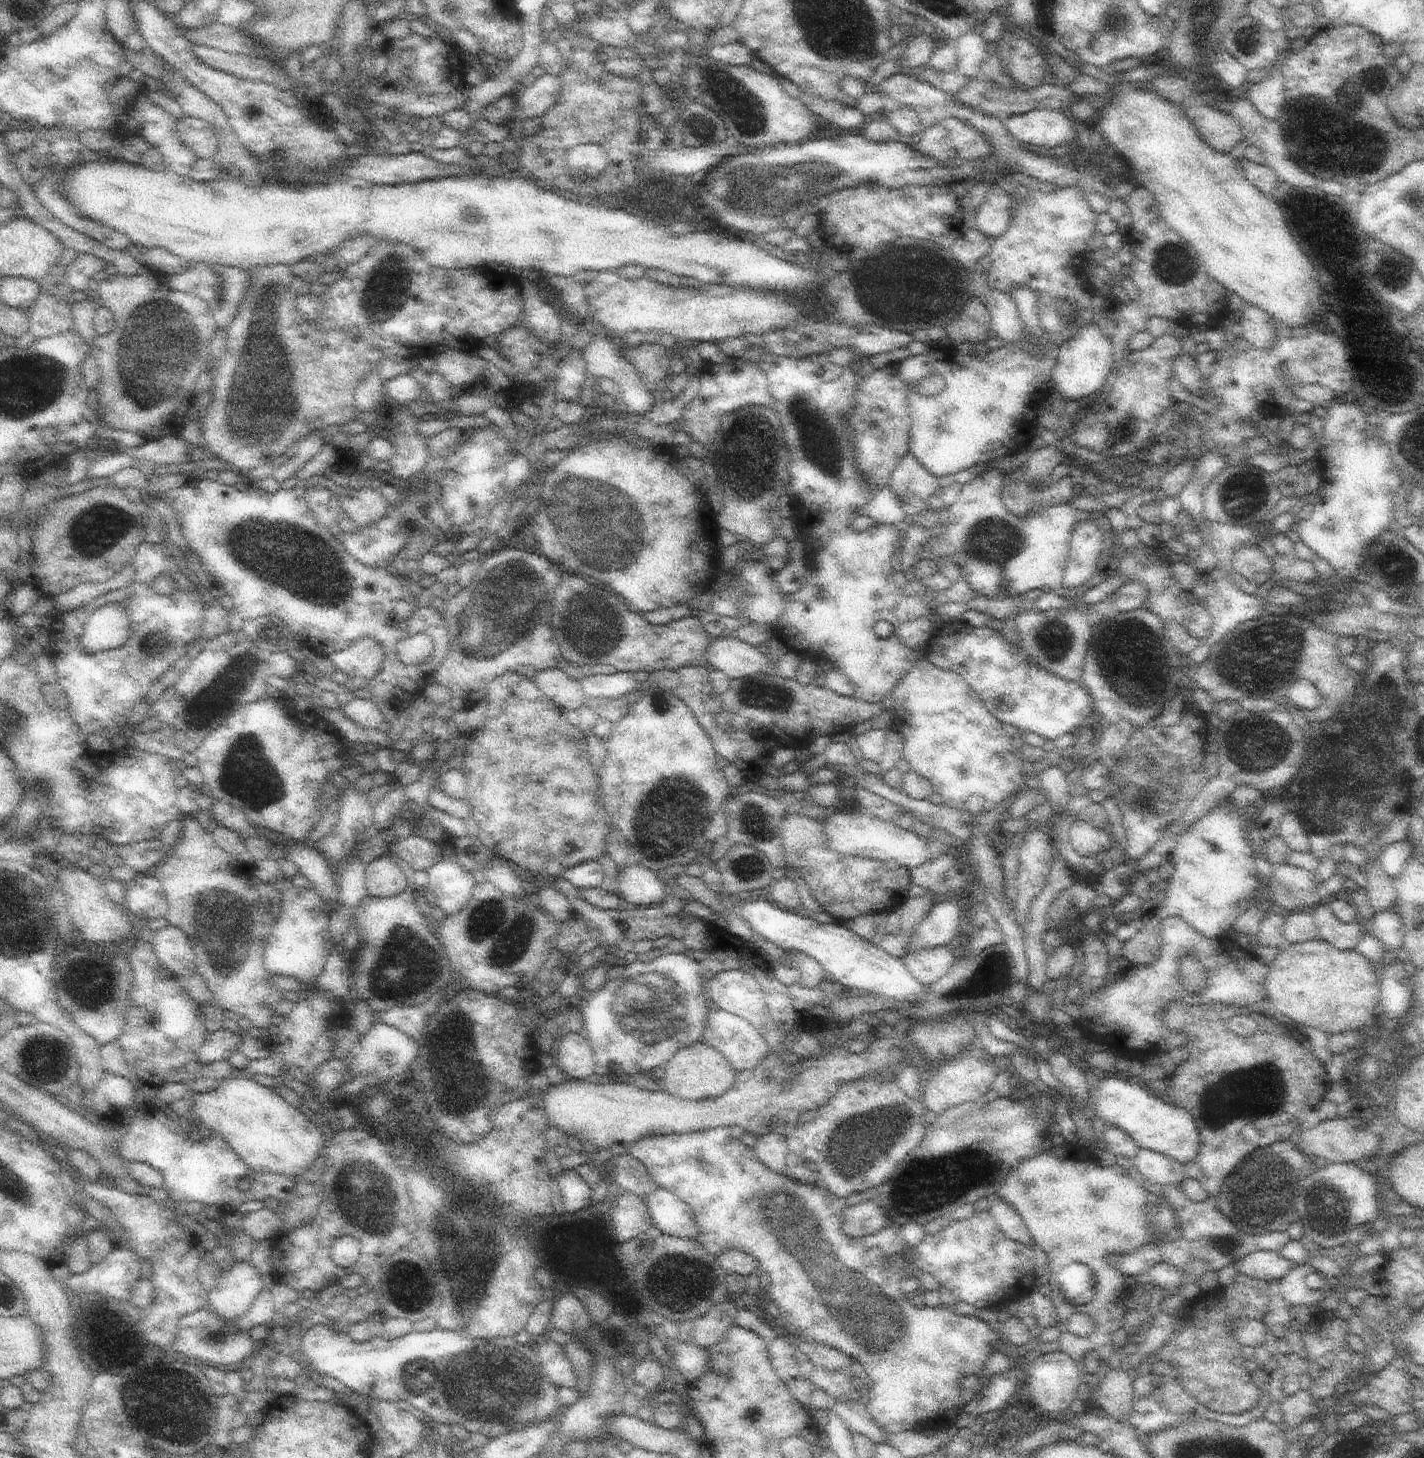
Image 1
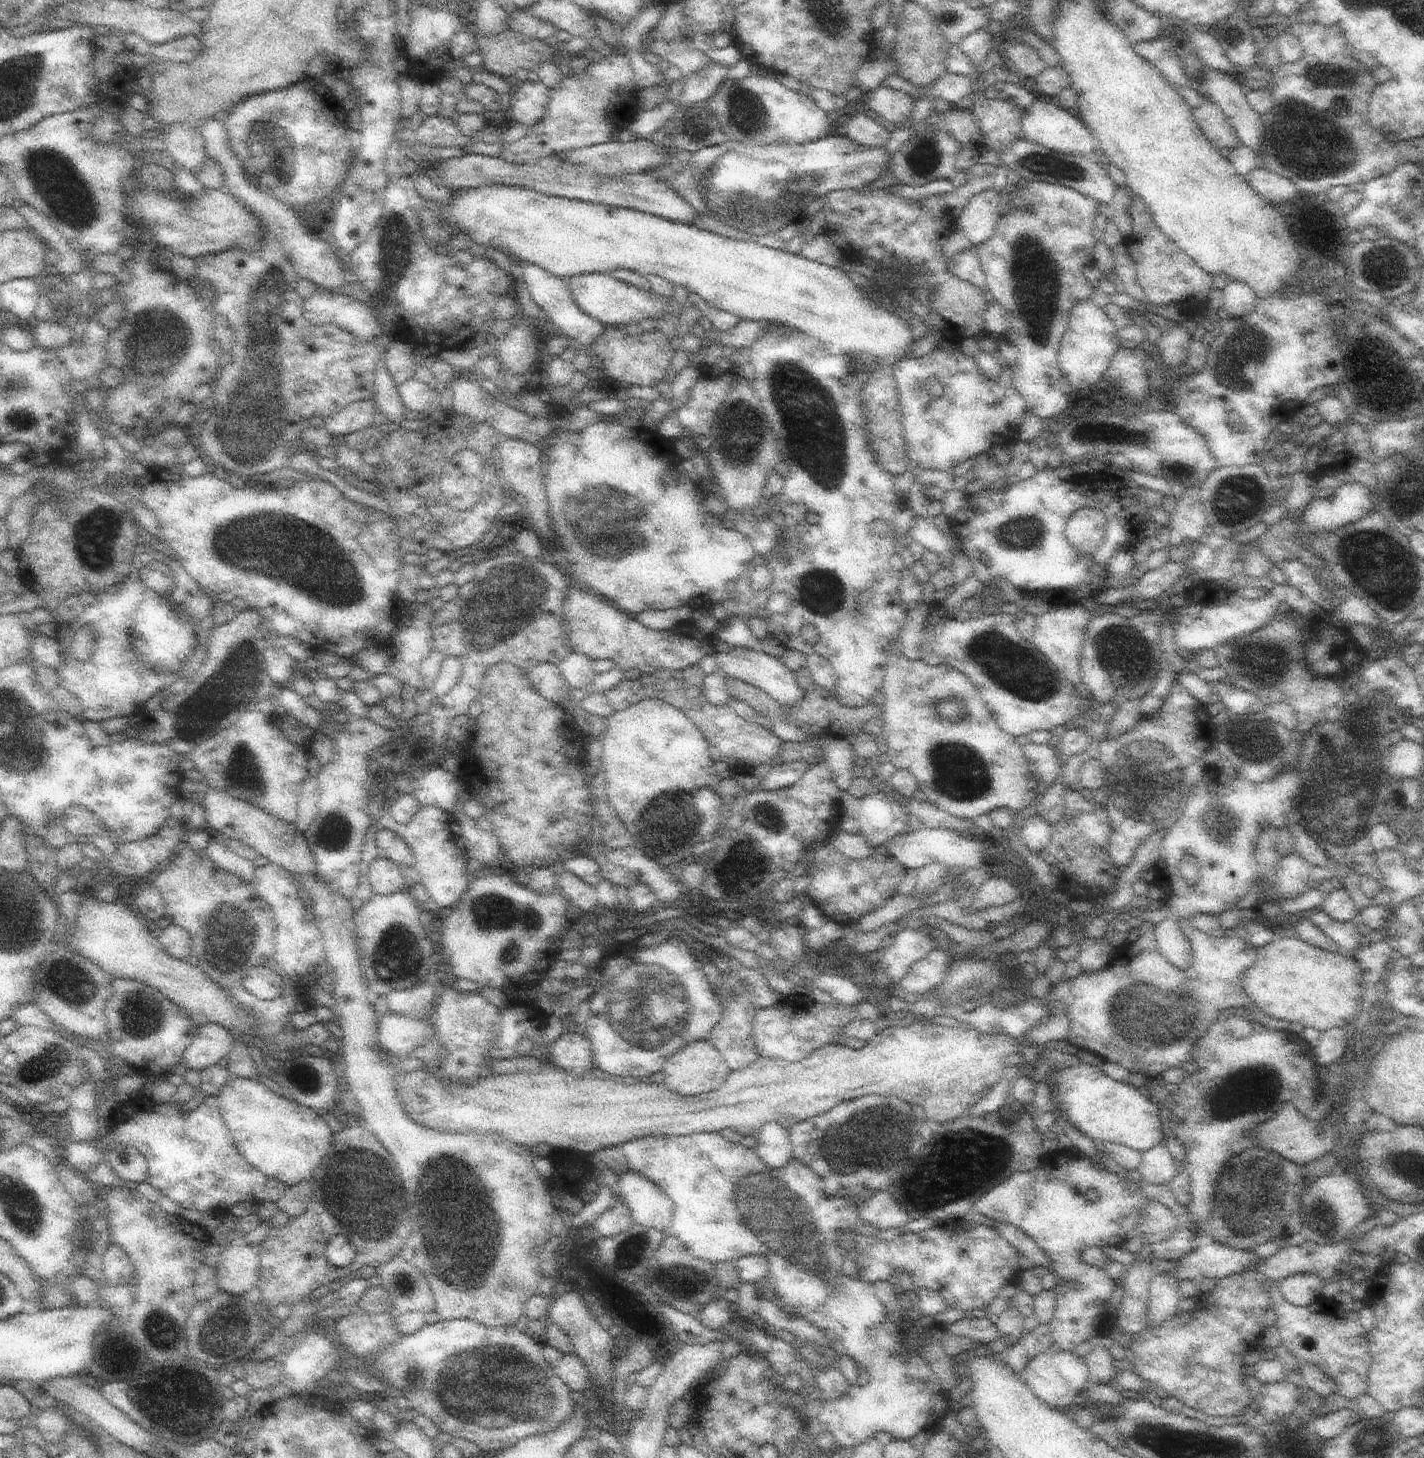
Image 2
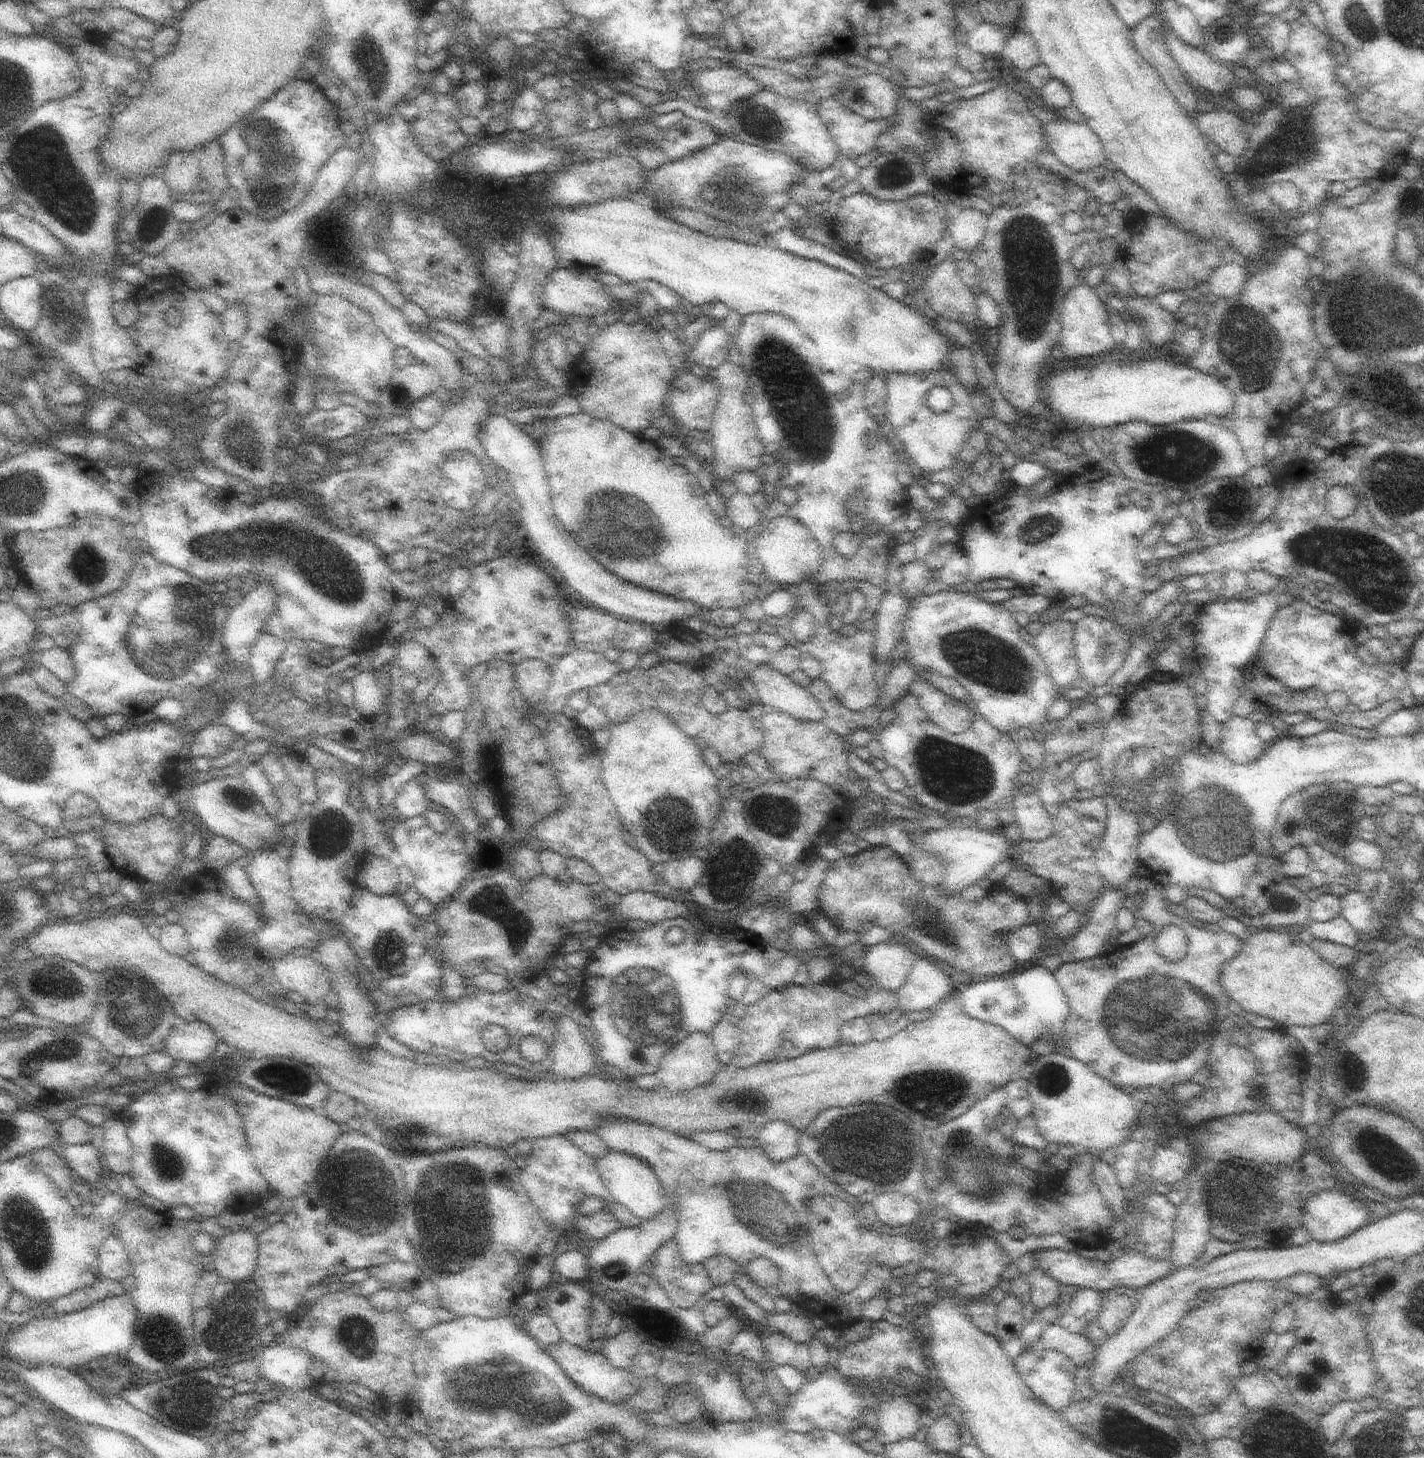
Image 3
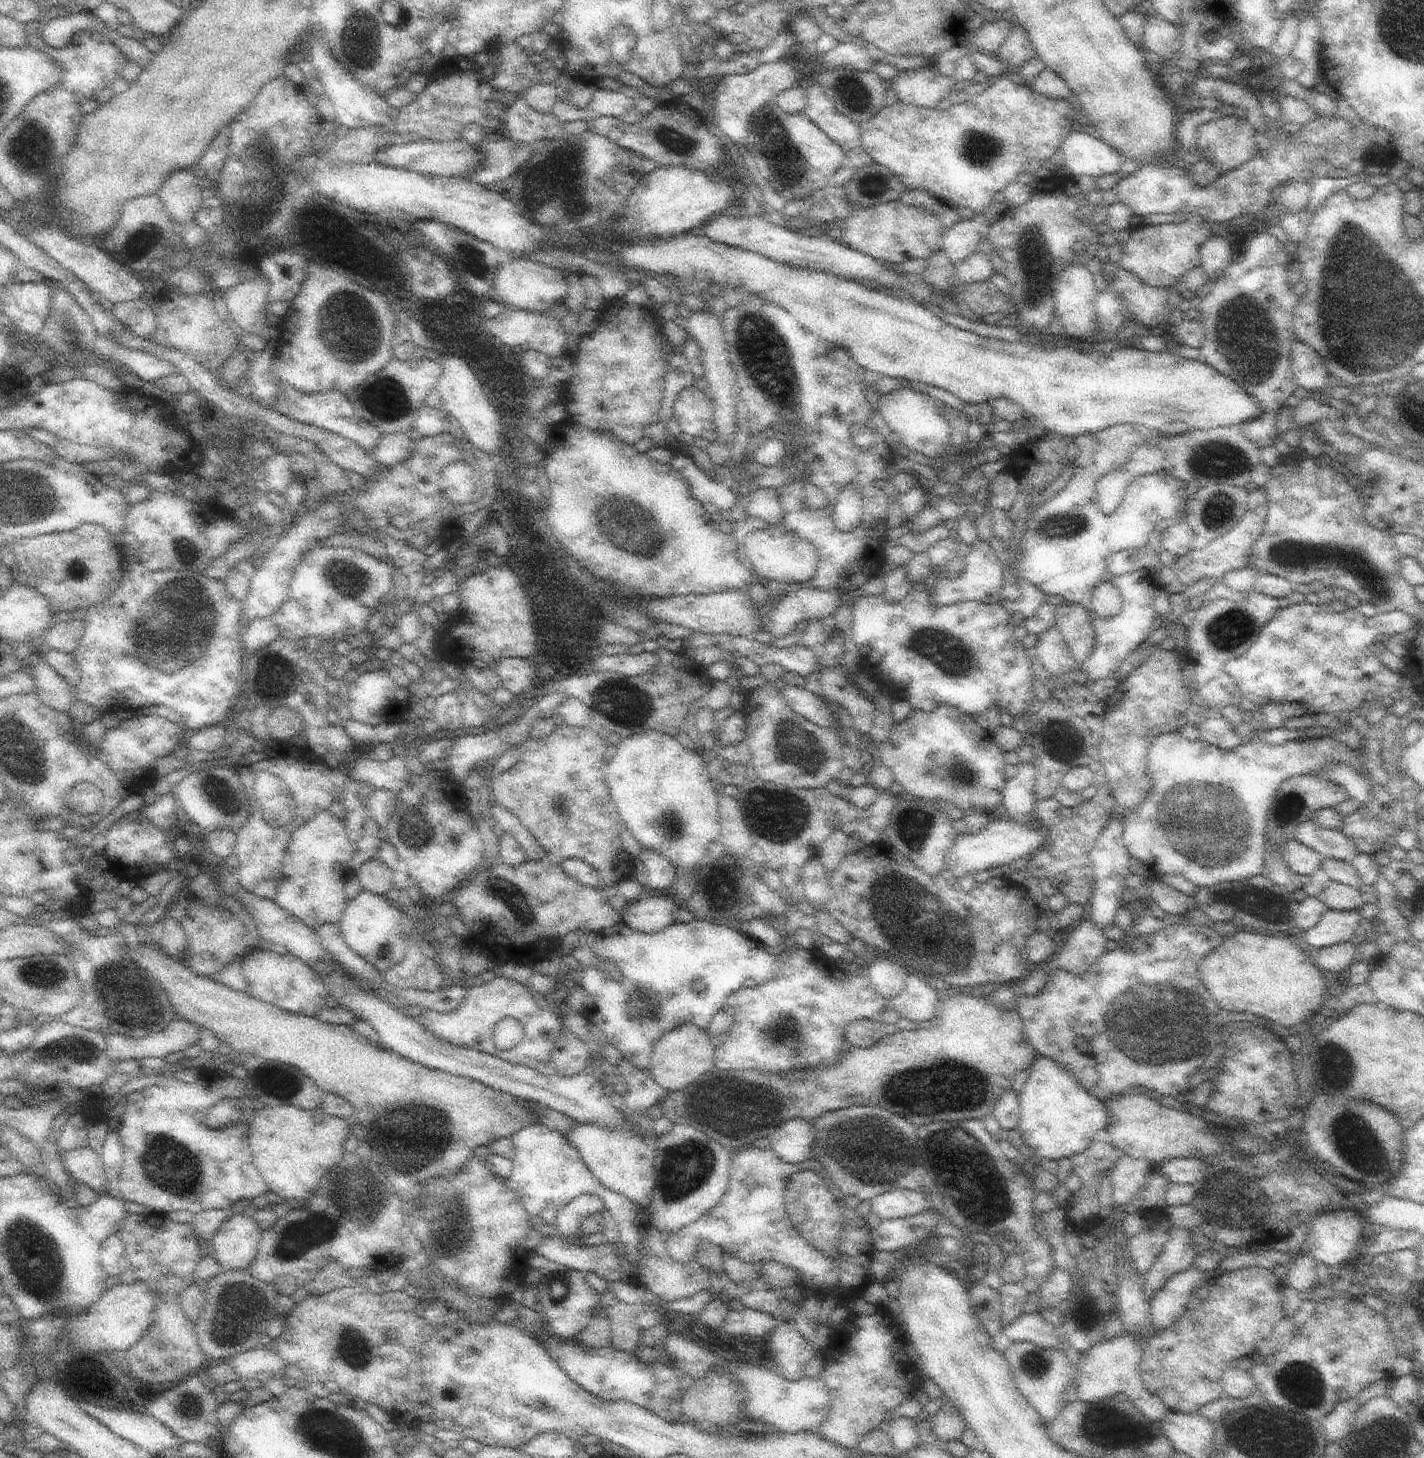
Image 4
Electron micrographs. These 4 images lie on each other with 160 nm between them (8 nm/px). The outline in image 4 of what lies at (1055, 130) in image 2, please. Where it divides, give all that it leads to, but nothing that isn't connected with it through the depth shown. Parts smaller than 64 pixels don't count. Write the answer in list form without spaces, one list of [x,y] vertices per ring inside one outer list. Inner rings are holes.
[[[1070,131],[1059,148],[1064,154],[1062,171],[1070,177],[1100,176],[1117,173],[1123,158],[1102,139],[1086,132]]]

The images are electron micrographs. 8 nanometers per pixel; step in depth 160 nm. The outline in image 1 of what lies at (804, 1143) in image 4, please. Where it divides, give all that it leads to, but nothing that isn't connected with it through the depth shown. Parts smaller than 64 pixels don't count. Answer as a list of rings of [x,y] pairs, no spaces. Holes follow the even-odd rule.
[[[765,1133],[759,1136],[753,1147],[756,1156],[770,1169],[785,1174],[787,1165],[787,1142],[778,1133]]]

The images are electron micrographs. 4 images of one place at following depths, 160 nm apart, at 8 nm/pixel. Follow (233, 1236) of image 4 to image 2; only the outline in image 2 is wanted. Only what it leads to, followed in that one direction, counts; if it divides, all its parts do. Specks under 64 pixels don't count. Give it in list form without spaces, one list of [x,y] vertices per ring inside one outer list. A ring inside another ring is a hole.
[[[243,1241],[226,1246],[216,1267],[217,1281],[224,1292],[242,1296],[258,1288],[261,1275],[258,1250],[258,1246]]]

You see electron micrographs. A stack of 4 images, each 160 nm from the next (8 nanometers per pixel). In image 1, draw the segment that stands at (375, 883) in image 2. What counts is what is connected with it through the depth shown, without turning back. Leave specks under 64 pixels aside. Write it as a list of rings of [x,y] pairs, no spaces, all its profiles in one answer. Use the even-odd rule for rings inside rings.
[[[390,854],[367,865],[365,885],[367,894],[376,898],[391,897],[411,887],[408,871]]]

